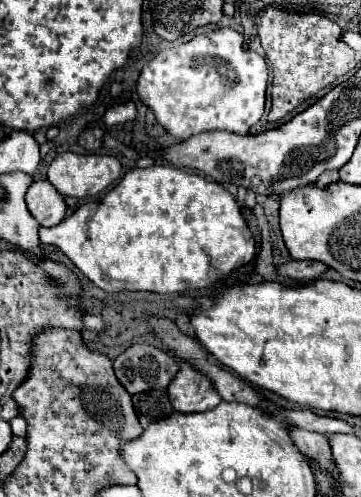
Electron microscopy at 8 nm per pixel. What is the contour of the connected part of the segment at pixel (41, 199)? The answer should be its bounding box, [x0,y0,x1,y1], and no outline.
[26,181,66,227]

